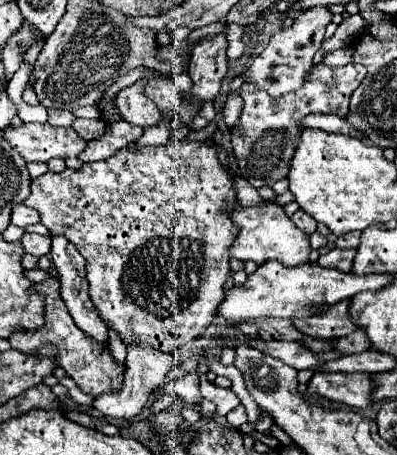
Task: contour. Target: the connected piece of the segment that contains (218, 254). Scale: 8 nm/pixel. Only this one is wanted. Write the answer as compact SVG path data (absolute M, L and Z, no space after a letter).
M172 136L164 146L162 144L160 146L144 146L140 150L136 150L136 142L130 142L128 146L124 146L119 152L112 154L106 160L82 164L80 170L64 168L58 174L46 172L46 174L32 180L30 196L24 200L24 204L30 206L30 208L36 208L40 212L40 222L48 228L50 236L60 234L60 236L68 238L78 248L78 252L86 258L86 278L88 278L90 300L98 308L102 322L122 338L124 346L146 344L154 350L176 354L176 350L180 350L184 344L188 344L190 340L194 340L194 338L198 338L206 332L206 328L212 324L212 320L216 316L220 302L224 300L222 286L230 276L230 252L228 252L228 248L234 244L234 238L238 236L238 226L234 226L232 220L230 220L230 214L236 208L234 200L236 200L234 180L228 174L228 170L220 164L218 154L216 154L216 146L208 144L206 140L188 140L188 138Z

